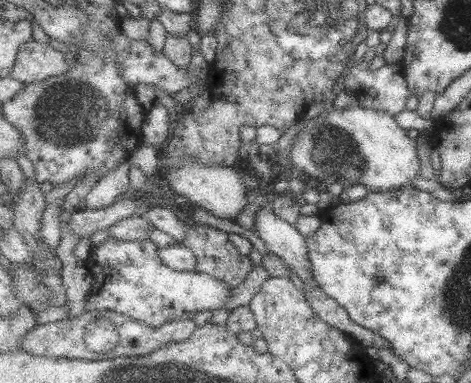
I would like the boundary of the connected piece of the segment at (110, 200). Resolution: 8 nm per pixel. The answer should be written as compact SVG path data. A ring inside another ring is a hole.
M125 159L117 169L103 175L86 195L82 207L99 209L113 206L119 200L131 193L129 187L129 172L131 172L130 159Z

